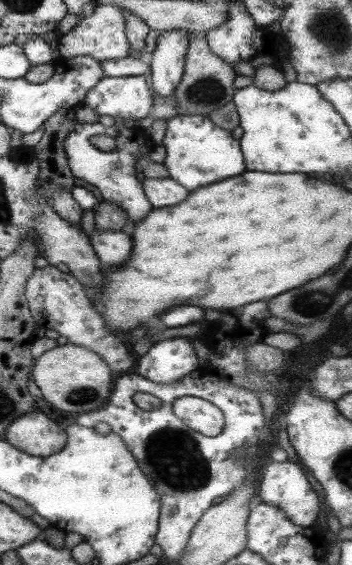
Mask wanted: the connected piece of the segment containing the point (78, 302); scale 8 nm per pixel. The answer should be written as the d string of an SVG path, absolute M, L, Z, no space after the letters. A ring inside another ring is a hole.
M48 264L33 269L25 280L24 289L24 297L35 325L41 325L47 330L55 330L58 336L67 338L67 343L92 350L97 356L101 356L101 360L115 374L123 375L133 371L137 356L121 341L120 336L112 335L105 329L103 317L93 309L85 288L77 279Z

